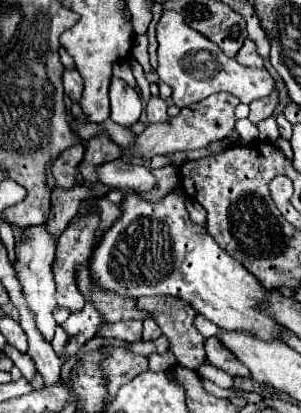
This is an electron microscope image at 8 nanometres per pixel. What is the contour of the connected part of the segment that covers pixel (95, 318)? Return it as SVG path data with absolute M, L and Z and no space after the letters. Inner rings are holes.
M86 298L86 306L84 306L82 310L78 310L76 314L72 314L72 316L62 324L62 328L64 328L64 330L70 334L70 338L72 338L70 344L68 344L68 348L66 348L64 354L62 354L62 360L72 358L84 342L88 342L90 338L94 338L94 334L96 334L96 330L98 330L100 324L104 324L104 316L100 314L100 310L96 310L92 298Z

